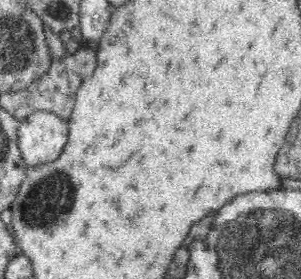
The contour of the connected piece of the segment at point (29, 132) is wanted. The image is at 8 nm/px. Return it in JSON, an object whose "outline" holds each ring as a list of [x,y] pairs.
{"outline":[[[33,112],[19,121],[17,145],[26,166],[52,162],[67,140],[67,121],[51,112]]]}

